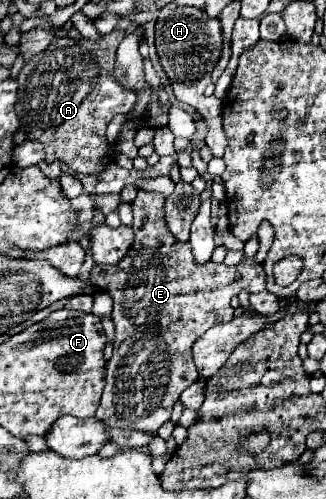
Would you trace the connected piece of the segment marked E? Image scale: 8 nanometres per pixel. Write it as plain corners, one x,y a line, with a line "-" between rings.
137,192
137,198
131,202
133,210
133,232
135,242
129,248
127,256
115,266
95,266
91,270
91,284
105,290
113,298
111,318
115,322
115,344
113,356
105,366
105,390
101,404
95,412
107,426
117,426
123,430
141,430
157,432
173,412
173,404
185,386
193,384
199,376
193,358
193,342
217,322
229,322
233,318
231,298
241,290
259,292
265,288
265,270
255,258
245,258
237,266
225,266
215,262
197,264
189,242
179,242
167,228
163,216
165,198
157,192

